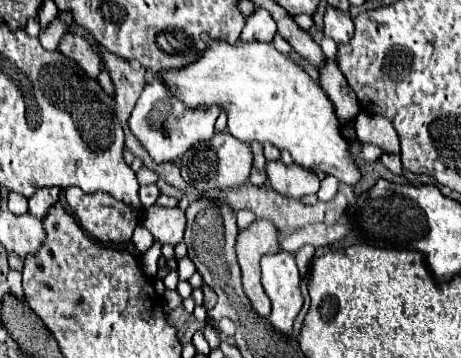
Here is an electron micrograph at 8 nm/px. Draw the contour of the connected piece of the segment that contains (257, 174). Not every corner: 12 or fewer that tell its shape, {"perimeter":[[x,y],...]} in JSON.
{"perimeter":[[252,143],[254,163],[250,183],[266,185],[266,159],[260,143]]}

